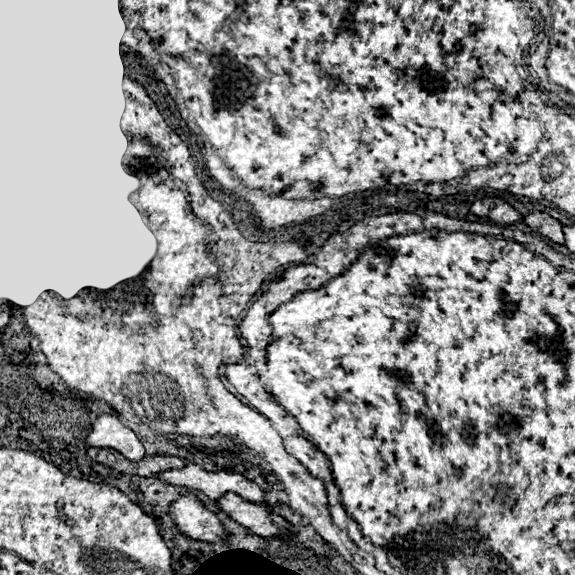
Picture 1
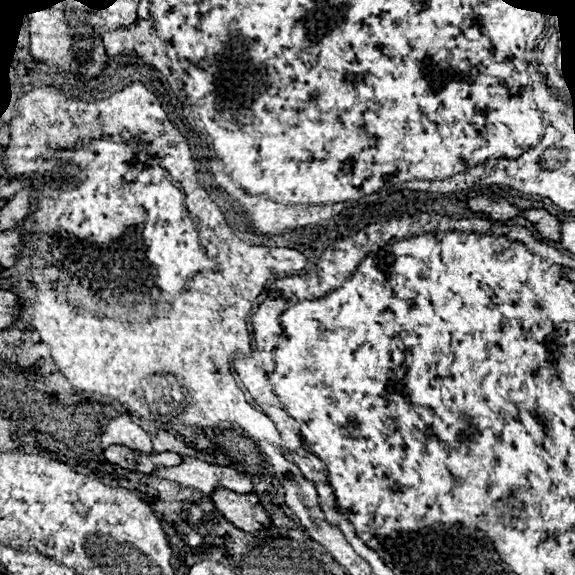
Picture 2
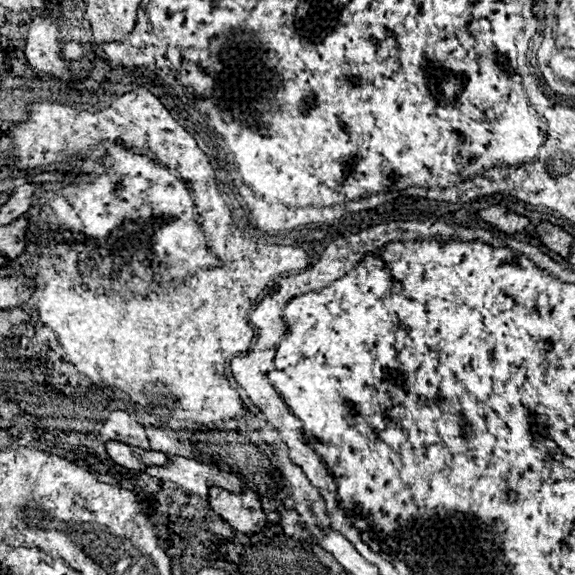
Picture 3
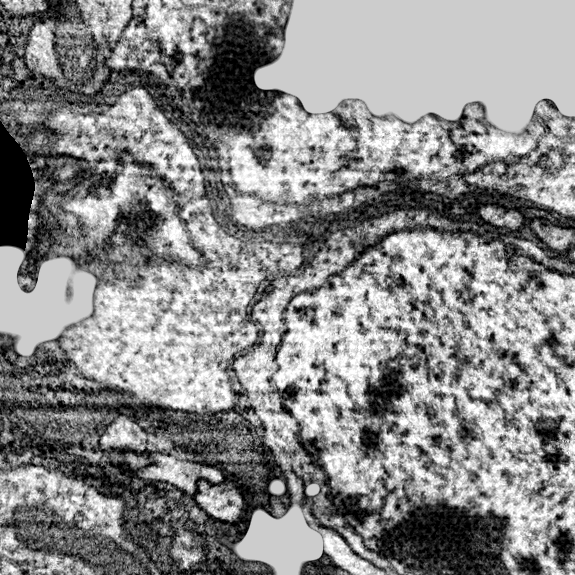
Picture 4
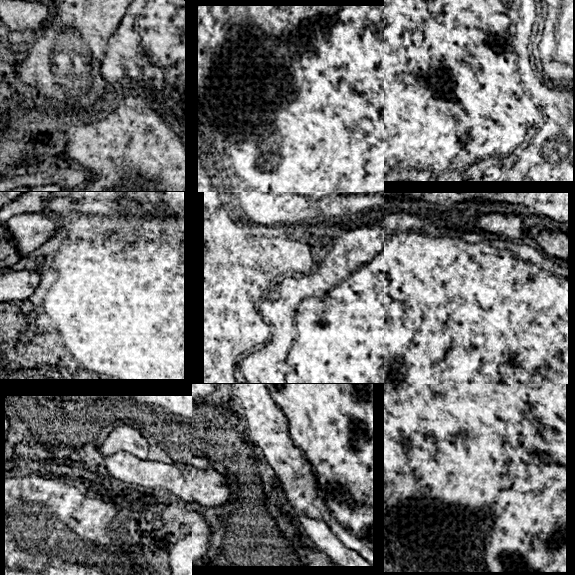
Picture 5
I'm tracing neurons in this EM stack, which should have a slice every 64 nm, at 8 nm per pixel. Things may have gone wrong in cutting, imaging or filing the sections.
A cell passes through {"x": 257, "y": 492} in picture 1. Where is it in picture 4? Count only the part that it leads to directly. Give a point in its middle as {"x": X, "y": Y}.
{"x": 186, "y": 476}

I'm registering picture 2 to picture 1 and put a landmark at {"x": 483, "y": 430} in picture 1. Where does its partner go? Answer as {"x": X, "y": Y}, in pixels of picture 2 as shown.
{"x": 481, "y": 435}

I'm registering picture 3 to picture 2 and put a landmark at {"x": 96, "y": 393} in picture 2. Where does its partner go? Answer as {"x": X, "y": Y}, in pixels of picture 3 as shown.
{"x": 94, "y": 383}

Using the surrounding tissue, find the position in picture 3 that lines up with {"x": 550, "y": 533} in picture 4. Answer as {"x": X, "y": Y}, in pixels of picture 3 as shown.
{"x": 550, "y": 535}

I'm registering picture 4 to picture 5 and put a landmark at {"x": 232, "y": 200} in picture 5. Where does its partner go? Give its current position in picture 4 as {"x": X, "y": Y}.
{"x": 216, "y": 204}

